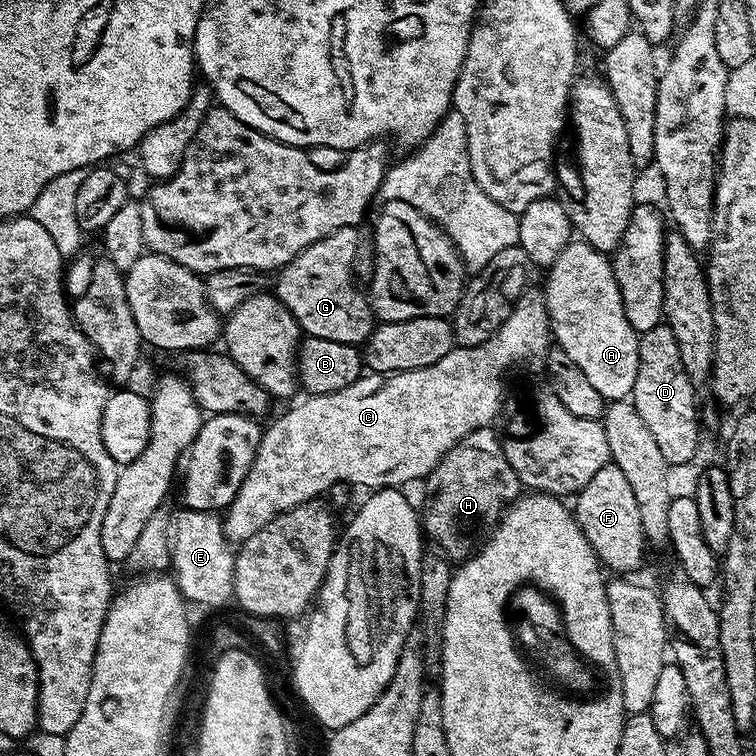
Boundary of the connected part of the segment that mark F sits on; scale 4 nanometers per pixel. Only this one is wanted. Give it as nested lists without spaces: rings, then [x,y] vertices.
[[[611,462],[602,466],[602,470],[598,470],[598,474],[594,474],[594,478],[590,478],[590,482],[586,482],[586,486],[582,486],[582,490],[575,493],[575,500],[574,515],[576,521],[582,534],[586,534],[586,542],[590,542],[590,546],[596,557],[600,559],[601,565],[612,574],[632,574],[632,571],[644,560],[646,541],[642,530],[642,518],[638,518],[638,502],[634,498],[634,493],[630,491],[630,482],[626,482],[622,470],[618,470],[618,466]]]

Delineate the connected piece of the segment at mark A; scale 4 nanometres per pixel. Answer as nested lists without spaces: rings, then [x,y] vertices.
[[[573,240],[547,269],[546,276],[546,288],[542,290],[542,295],[547,306],[553,339],[577,363],[582,374],[593,384],[594,390],[602,394],[605,401],[627,399],[632,393],[638,374],[640,339],[639,333],[636,333],[626,319],[622,308],[622,296],[618,291],[609,257],[584,241]]]

